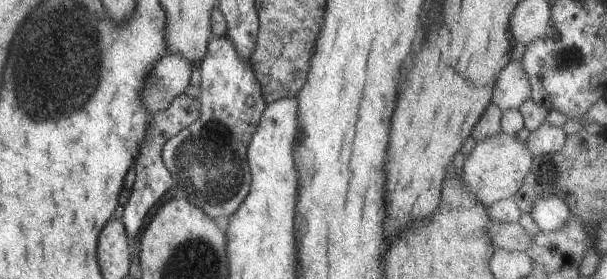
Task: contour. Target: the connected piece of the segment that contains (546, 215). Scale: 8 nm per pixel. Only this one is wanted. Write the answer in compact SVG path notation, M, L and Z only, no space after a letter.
M557 196L534 198L529 214L541 232L557 231L573 216L564 200Z

